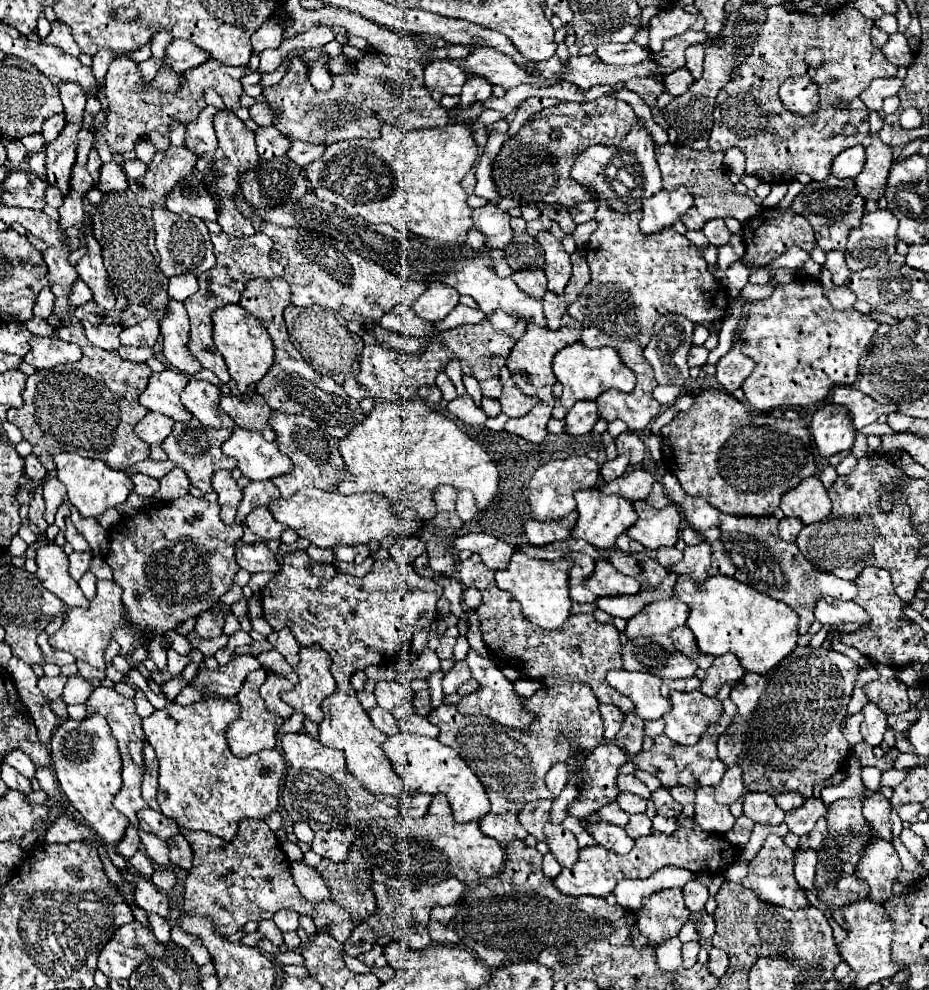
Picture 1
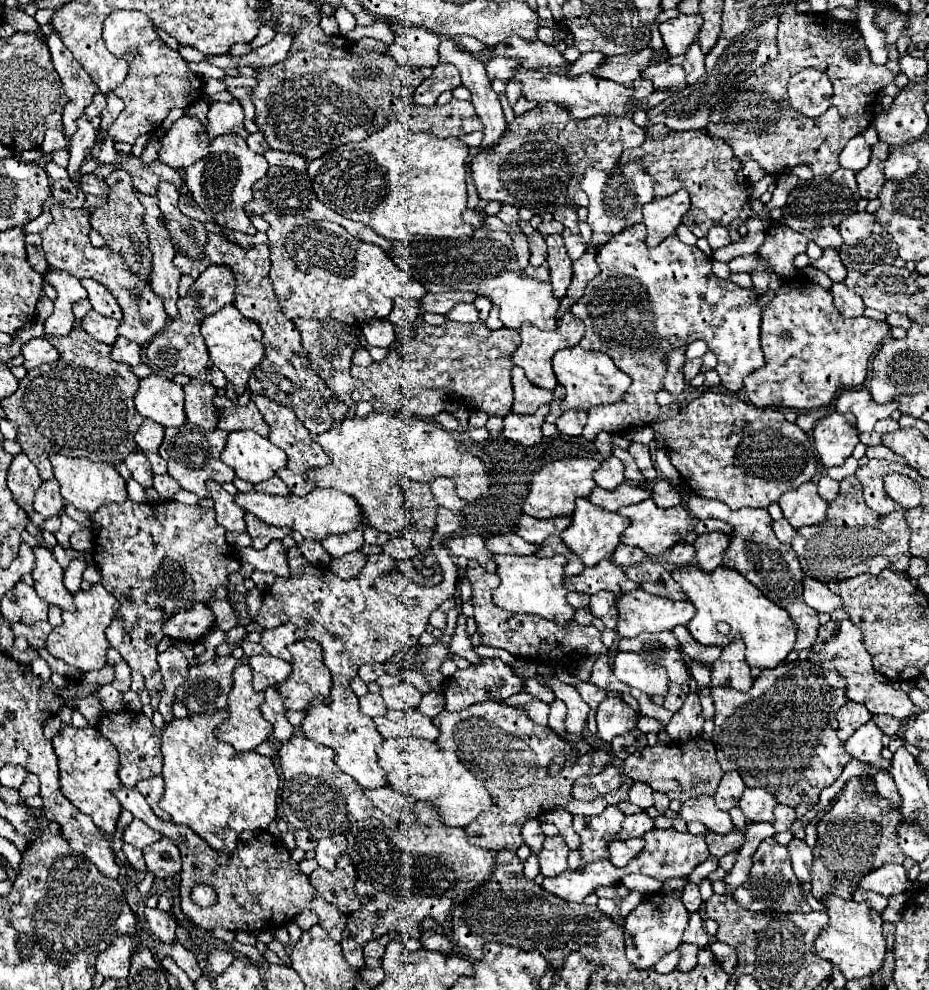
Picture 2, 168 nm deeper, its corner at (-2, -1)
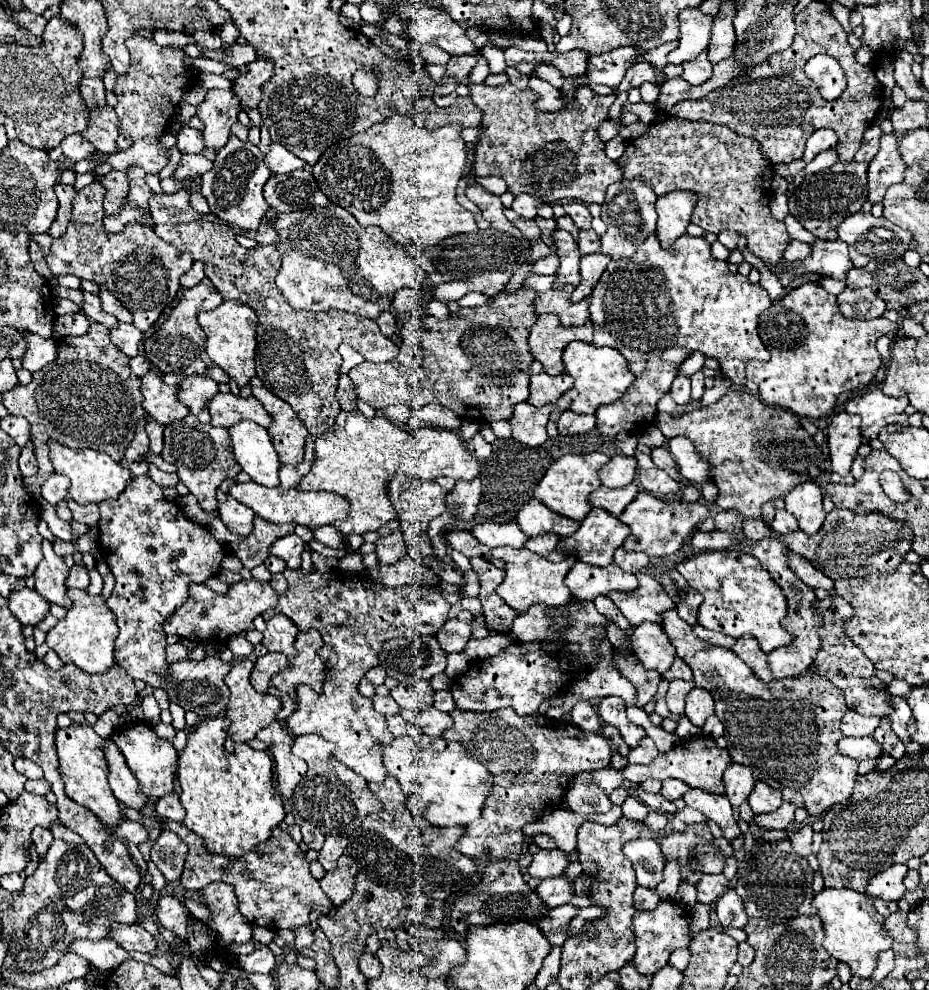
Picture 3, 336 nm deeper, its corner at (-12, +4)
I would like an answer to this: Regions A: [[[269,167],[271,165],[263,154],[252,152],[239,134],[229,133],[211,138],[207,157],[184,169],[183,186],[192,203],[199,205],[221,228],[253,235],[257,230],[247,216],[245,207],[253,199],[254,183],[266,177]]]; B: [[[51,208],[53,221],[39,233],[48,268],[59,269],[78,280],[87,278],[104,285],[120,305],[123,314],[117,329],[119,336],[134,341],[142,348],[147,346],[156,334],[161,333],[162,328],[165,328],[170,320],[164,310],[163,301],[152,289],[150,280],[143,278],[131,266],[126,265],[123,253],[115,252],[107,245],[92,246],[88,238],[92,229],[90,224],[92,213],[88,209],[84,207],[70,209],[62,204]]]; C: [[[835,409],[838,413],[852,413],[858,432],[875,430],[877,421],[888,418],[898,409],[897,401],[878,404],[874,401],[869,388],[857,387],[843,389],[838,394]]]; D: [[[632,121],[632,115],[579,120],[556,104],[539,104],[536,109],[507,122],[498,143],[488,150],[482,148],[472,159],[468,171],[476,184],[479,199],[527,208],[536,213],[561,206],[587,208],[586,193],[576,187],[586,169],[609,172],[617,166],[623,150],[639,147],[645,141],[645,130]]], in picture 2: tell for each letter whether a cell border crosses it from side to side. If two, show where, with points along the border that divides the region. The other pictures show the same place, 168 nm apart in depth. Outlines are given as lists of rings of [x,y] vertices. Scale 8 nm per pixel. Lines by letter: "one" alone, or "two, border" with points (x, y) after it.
A: one
B: one
C: one
D: one

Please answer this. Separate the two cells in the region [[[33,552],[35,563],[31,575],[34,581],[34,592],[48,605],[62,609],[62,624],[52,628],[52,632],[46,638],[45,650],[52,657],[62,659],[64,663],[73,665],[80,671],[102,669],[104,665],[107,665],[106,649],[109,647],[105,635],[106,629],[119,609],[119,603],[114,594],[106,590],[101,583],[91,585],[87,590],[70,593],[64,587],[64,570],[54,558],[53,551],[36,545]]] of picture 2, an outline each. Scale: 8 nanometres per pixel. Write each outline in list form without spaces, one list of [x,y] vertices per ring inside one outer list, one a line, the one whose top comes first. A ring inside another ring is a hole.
[[[36,545],[33,552],[35,563],[31,575],[36,595],[48,605],[60,607],[62,610],[75,610],[73,593],[64,587],[64,570],[54,558],[53,551]]]
[[[101,583],[91,585],[87,590],[73,593],[75,610],[62,610],[62,624],[52,628],[46,638],[45,650],[62,659],[64,663],[73,665],[80,671],[88,672],[102,669],[107,665],[106,649],[109,643],[106,639],[106,629],[112,622],[112,617],[118,612],[119,603]]]

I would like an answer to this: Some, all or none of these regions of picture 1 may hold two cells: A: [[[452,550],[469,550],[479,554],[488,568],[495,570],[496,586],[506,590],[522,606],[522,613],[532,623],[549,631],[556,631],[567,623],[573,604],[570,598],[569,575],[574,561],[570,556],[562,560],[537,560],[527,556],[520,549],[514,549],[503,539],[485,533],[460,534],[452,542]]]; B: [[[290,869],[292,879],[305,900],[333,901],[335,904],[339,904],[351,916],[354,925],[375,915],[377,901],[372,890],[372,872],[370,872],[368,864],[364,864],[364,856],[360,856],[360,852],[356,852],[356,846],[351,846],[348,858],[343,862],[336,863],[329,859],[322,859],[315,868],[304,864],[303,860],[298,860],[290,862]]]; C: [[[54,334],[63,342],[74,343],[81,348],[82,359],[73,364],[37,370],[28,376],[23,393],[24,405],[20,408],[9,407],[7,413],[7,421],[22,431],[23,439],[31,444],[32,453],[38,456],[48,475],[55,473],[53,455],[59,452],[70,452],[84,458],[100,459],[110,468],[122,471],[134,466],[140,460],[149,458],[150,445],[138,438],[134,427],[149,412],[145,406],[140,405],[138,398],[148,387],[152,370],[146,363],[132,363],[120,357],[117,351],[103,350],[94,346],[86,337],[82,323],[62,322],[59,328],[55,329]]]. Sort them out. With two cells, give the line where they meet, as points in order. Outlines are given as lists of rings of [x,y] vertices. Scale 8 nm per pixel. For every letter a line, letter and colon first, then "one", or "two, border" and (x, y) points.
A: two, border (515, 549), (511, 554), (508, 565), (495, 571)
B: two, border (316, 868), (329, 889), (332, 900)
C: one

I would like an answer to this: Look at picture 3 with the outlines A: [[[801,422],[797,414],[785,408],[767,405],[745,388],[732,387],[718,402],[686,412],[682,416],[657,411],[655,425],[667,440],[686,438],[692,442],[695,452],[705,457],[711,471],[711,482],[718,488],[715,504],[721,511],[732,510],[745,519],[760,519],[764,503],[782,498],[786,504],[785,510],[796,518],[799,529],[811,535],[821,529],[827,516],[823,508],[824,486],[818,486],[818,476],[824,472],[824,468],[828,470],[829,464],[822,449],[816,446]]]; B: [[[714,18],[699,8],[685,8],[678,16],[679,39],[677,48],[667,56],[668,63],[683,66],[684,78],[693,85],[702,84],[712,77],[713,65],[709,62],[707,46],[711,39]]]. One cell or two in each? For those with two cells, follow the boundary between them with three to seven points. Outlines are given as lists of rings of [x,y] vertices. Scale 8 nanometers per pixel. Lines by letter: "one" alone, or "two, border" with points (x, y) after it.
A: two, border (817, 480), (809, 479), (798, 483), (784, 498)
B: two, border (706, 50), (704, 49), (691, 60), (683, 61), (680, 64)

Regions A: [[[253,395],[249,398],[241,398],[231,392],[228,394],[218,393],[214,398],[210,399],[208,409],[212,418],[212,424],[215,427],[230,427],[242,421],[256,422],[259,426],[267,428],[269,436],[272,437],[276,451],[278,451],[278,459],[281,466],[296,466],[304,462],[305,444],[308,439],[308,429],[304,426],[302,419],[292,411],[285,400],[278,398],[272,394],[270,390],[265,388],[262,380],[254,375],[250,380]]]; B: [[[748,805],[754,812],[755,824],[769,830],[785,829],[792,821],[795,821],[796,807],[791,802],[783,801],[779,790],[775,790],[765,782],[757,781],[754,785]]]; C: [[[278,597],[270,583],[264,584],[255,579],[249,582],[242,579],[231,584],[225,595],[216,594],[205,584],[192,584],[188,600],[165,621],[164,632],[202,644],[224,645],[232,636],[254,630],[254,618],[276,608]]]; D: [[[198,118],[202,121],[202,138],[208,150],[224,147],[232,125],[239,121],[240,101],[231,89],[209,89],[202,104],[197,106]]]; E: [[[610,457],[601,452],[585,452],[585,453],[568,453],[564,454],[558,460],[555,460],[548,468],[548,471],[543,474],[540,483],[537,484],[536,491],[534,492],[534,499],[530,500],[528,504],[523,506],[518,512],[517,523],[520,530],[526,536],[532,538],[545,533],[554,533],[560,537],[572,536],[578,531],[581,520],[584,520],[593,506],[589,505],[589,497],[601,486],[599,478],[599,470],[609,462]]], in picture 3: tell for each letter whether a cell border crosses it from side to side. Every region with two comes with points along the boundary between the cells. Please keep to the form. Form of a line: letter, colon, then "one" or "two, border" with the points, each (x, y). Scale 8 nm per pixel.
A: two, border (253, 395), (271, 417), (271, 425), (267, 428)
B: two, border (783, 801), (771, 811), (755, 814)
C: one
D: one
E: two, border (534, 499), (538, 499), (561, 515), (580, 521)

